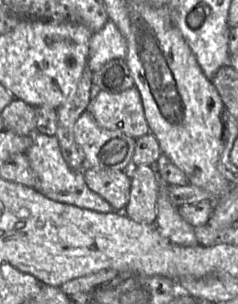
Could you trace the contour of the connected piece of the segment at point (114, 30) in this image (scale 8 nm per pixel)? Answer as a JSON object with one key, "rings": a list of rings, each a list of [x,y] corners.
{"rings":[[[108,20],[101,30],[90,39],[87,66],[92,73],[112,59],[125,59],[127,41],[112,20]]]}

